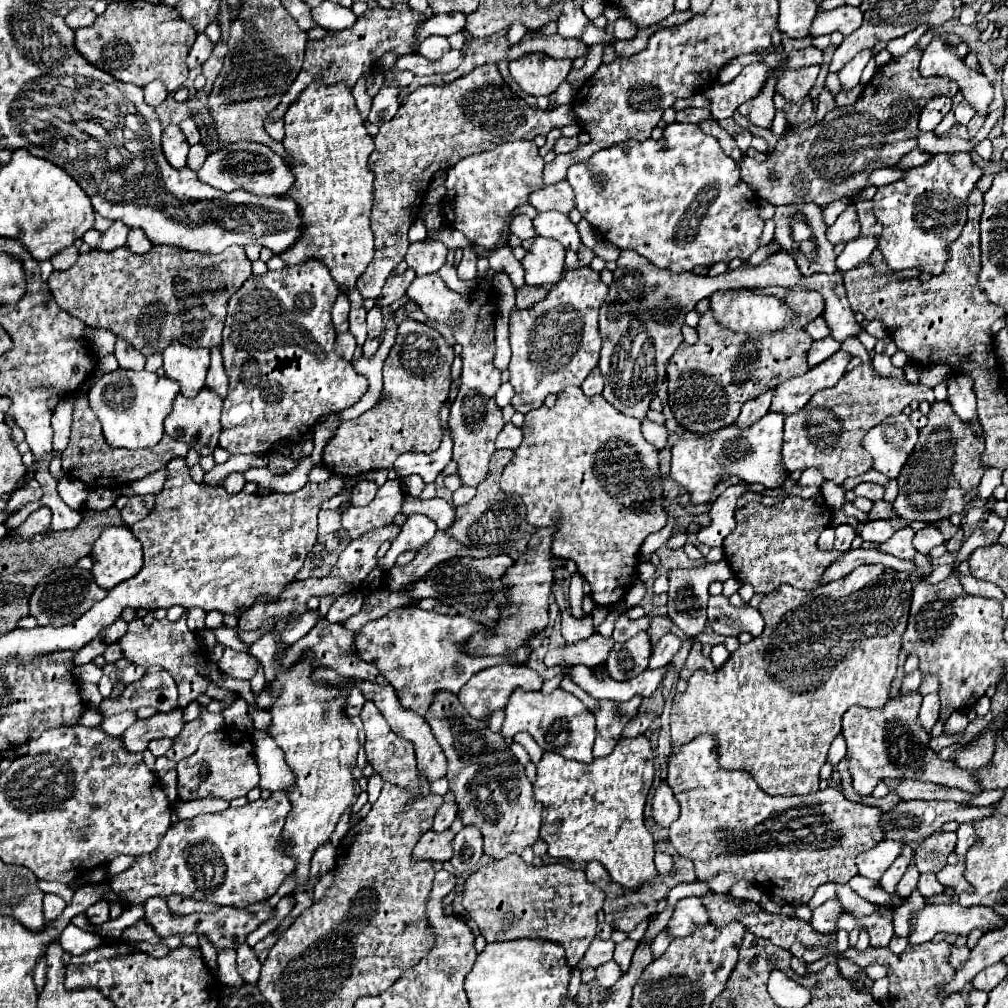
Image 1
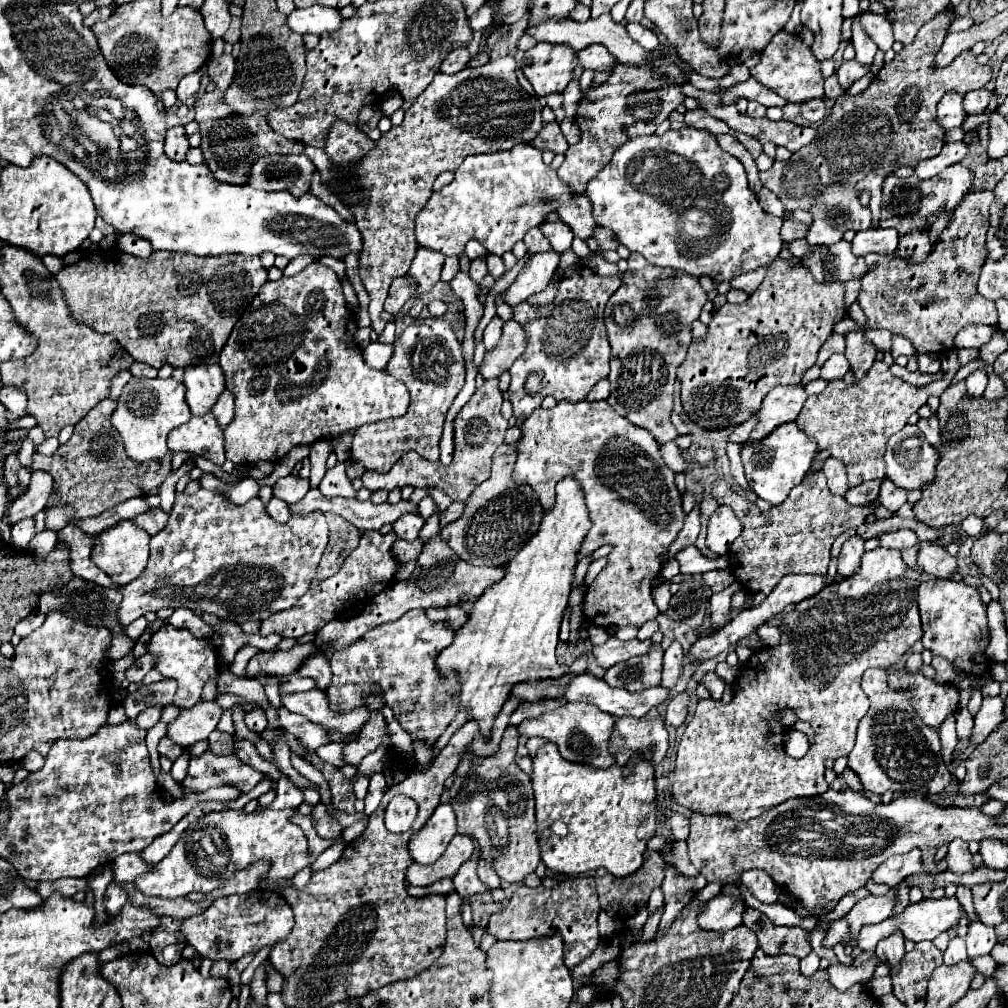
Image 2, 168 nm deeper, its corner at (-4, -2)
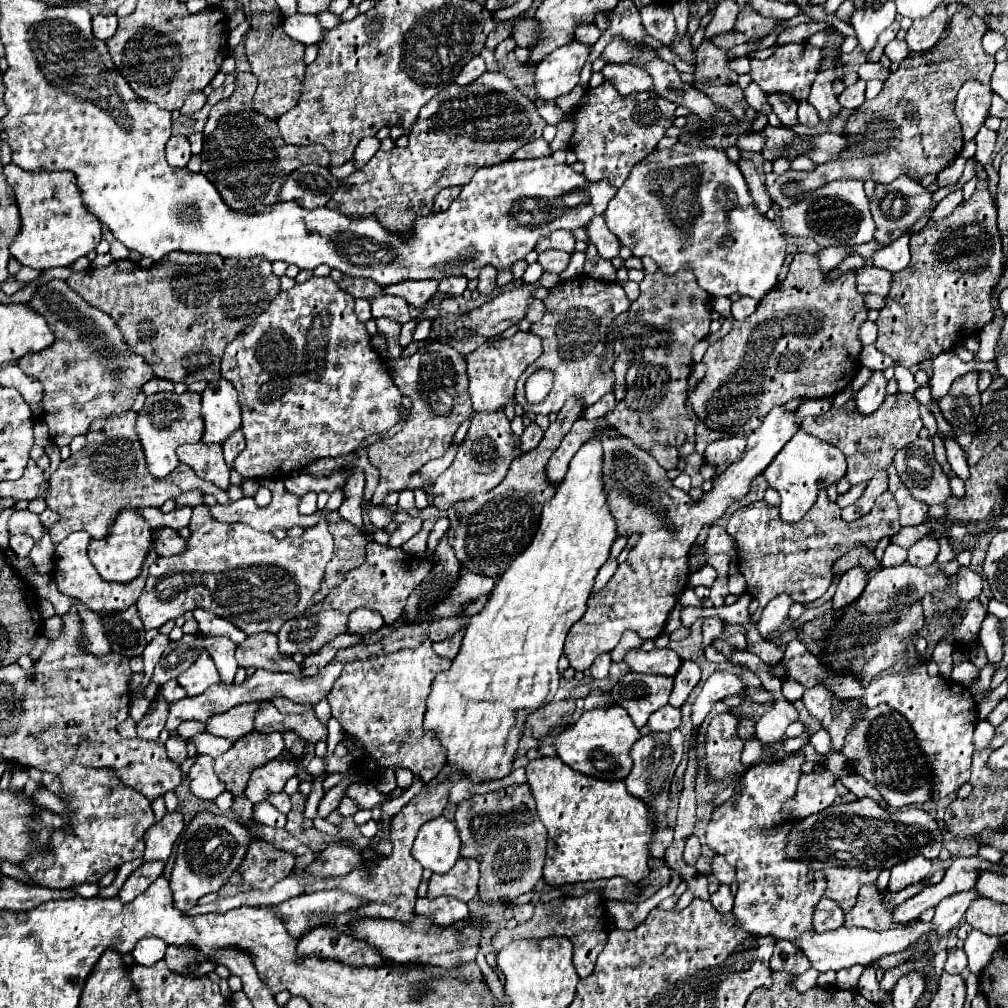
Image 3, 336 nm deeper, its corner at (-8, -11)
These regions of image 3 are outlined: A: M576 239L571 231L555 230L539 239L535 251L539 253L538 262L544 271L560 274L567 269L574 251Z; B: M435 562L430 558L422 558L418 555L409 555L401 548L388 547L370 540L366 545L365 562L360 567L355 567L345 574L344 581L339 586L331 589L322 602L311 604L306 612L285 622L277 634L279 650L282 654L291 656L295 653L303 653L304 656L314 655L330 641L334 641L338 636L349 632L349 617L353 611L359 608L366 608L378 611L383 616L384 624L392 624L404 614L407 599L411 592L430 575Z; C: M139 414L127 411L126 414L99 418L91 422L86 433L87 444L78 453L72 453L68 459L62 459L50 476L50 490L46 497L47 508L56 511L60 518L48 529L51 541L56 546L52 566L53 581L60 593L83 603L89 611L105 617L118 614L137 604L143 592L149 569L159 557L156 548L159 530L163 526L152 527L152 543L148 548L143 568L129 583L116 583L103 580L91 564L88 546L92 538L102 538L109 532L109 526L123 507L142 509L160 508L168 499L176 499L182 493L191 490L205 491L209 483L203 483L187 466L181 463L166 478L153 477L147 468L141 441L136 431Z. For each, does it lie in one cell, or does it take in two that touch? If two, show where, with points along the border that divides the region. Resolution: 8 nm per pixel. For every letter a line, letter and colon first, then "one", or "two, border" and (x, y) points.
A: two, border (571, 253), (567, 250), (550, 248), (539, 254)
B: one
C: two, border (91, 538), (84, 530), (77, 530), (71, 532), (56, 546)

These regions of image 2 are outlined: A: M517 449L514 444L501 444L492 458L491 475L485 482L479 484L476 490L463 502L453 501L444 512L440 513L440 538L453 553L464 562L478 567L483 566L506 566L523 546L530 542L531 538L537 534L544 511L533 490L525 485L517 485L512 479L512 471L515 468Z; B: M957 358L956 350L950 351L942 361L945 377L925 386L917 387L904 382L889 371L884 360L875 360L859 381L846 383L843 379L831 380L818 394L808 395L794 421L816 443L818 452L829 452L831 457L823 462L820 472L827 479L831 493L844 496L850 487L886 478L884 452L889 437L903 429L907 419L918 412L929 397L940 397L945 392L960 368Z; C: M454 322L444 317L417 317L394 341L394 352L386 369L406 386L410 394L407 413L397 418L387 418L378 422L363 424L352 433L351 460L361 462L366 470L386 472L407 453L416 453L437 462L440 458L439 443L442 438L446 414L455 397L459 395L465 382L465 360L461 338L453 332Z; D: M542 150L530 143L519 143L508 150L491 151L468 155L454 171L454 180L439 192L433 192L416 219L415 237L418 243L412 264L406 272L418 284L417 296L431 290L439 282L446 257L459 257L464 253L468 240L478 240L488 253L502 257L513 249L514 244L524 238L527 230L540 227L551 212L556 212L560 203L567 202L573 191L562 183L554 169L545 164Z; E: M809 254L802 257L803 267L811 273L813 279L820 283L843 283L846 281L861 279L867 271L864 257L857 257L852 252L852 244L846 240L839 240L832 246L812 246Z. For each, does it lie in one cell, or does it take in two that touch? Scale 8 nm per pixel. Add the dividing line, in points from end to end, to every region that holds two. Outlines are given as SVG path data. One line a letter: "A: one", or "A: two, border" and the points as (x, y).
A: two, border (465, 503), (457, 517), (442, 527)
B: two, border (829, 457), (835, 457), (844, 466), (847, 483), (850, 486)
C: one
D: two, border (418, 246), (424, 245), (437, 249), (445, 257)
E: one

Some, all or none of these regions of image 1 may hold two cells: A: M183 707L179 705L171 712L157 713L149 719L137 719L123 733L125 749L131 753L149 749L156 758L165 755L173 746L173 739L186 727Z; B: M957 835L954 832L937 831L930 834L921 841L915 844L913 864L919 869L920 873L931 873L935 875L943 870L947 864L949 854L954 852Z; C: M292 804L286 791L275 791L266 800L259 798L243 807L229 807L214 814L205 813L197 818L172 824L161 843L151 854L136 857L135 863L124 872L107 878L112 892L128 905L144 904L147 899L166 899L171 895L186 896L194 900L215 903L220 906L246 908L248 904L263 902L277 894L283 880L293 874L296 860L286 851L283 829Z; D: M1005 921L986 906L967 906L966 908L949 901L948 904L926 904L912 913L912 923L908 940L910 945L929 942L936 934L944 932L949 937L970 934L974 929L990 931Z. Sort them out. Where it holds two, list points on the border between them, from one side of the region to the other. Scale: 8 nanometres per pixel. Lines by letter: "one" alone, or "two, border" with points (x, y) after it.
A: two, border (172, 739), (170, 737), (153, 739), (147, 745), (148, 748)
B: one
C: one
D: one

